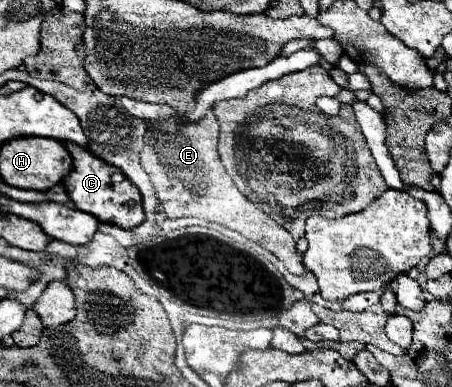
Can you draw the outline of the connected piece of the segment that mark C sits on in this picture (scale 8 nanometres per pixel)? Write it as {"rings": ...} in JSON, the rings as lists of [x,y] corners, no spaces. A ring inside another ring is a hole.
{"rings":[[[64,143],[64,147],[68,149],[68,153],[74,159],[74,167],[72,167],[70,175],[64,179],[64,189],[70,195],[70,199],[74,201],[76,209],[94,215],[102,223],[112,223],[122,229],[134,229],[136,225],[140,225],[144,221],[142,195],[134,183],[130,183],[128,179],[114,183],[112,175],[118,173],[118,169],[112,167],[110,163],[104,163],[102,159],[92,155],[88,149],[84,149],[76,143]]]}

